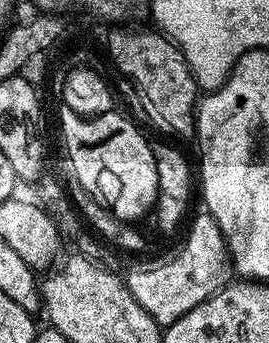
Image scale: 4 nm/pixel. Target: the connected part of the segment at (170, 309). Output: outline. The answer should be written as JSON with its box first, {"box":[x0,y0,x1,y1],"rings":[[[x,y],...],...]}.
{"box":[126,210,230,326],"rings":[[[200,210],[194,216],[191,217],[192,225],[191,220],[187,225],[188,237],[177,250],[176,256],[162,261],[157,268],[136,268],[126,276],[128,289],[138,306],[142,306],[142,310],[146,310],[146,314],[150,314],[150,318],[154,318],[154,322],[161,326],[178,322],[182,314],[206,302],[230,280],[228,243],[224,241],[218,222],[214,222],[214,218],[206,210]]]}

